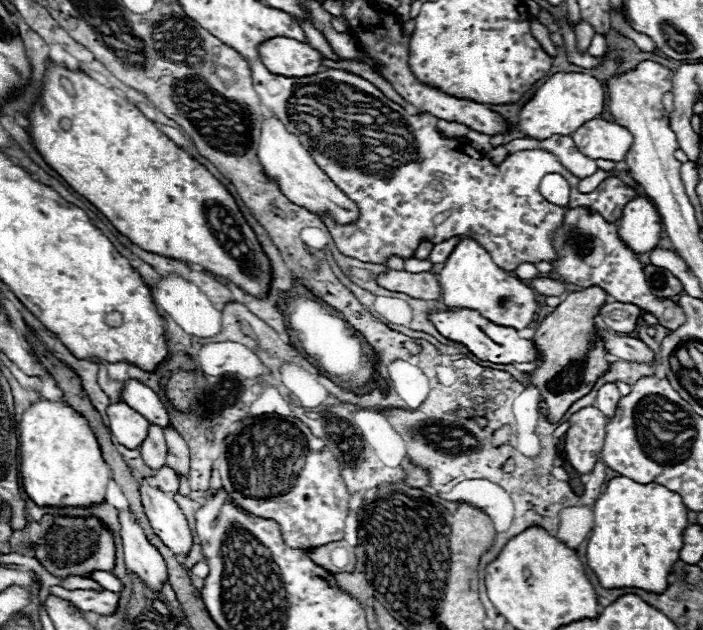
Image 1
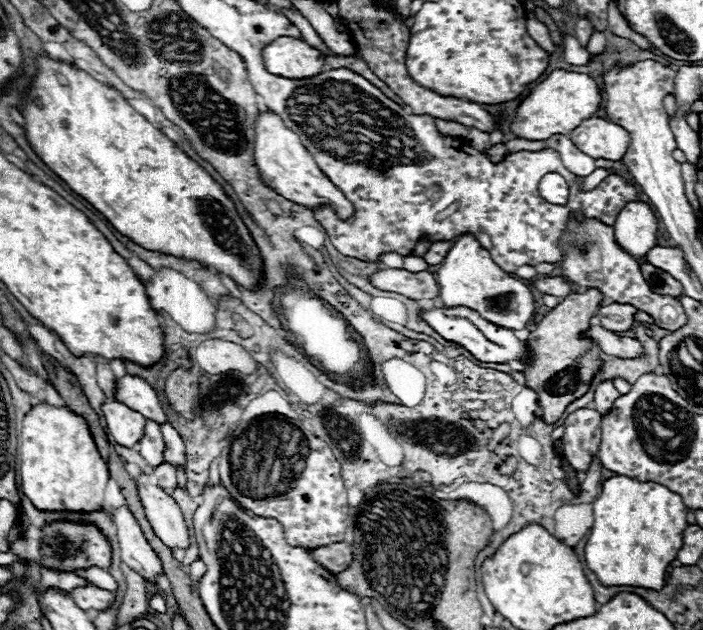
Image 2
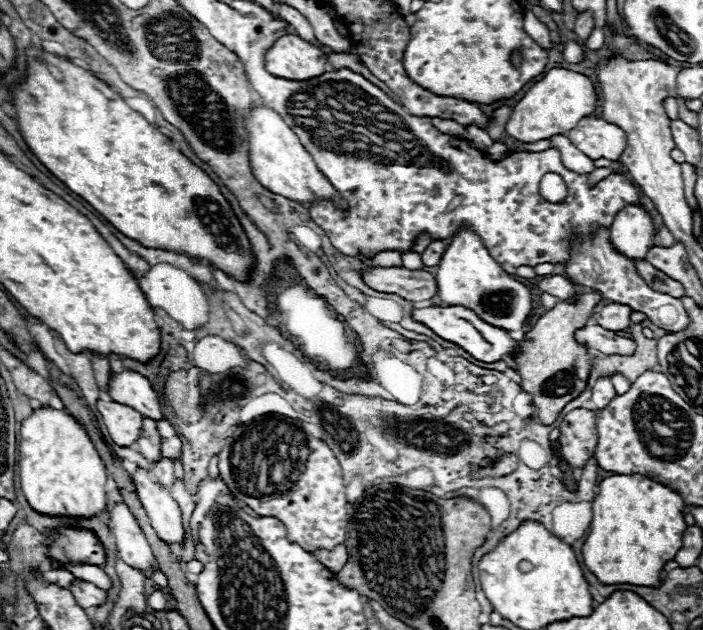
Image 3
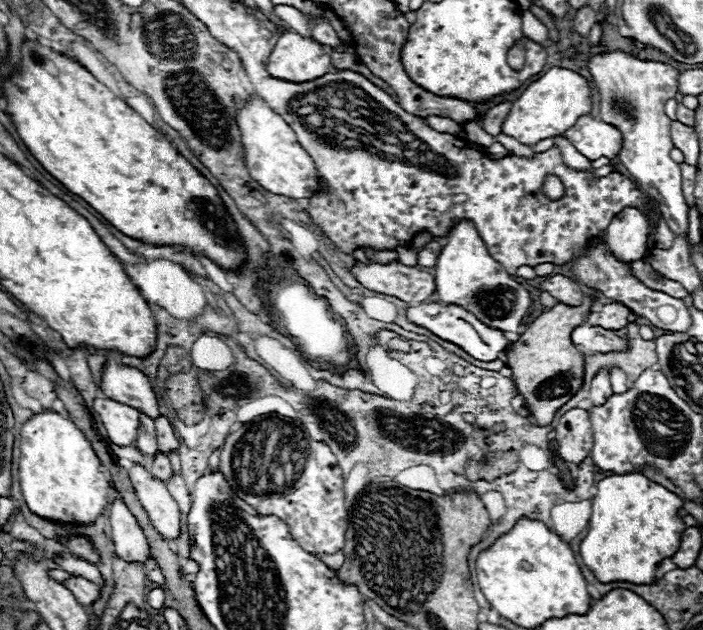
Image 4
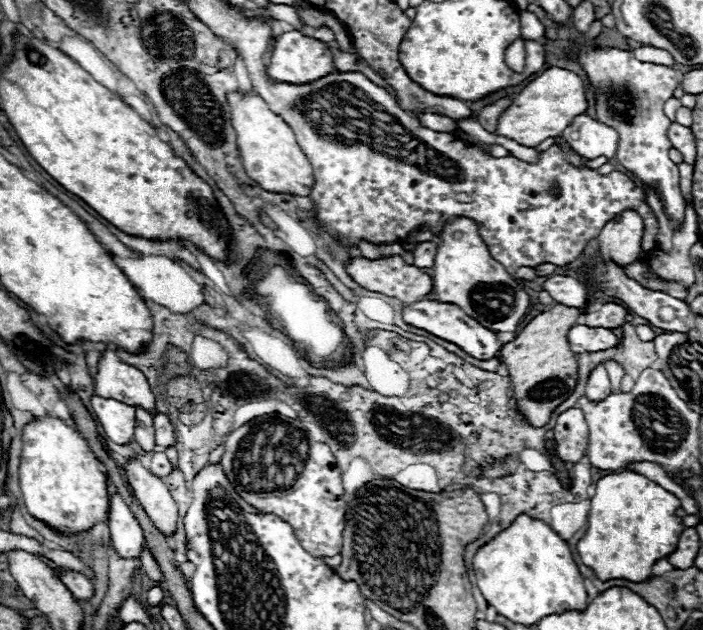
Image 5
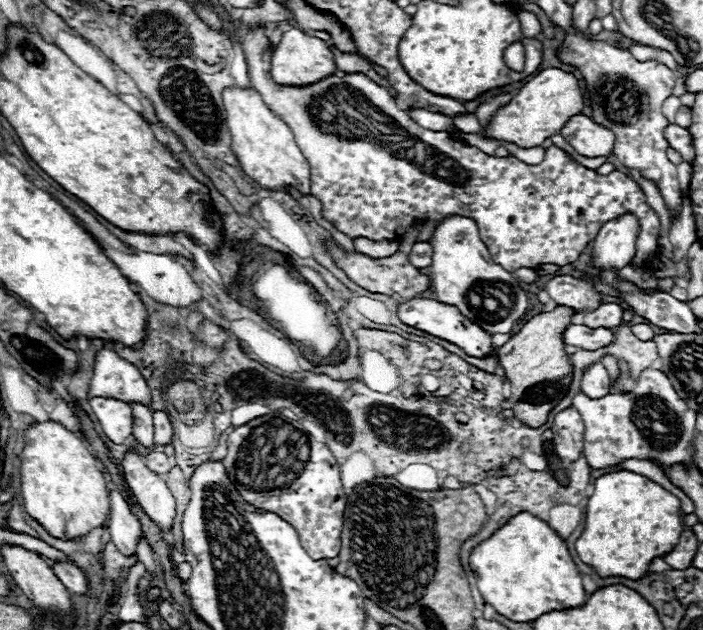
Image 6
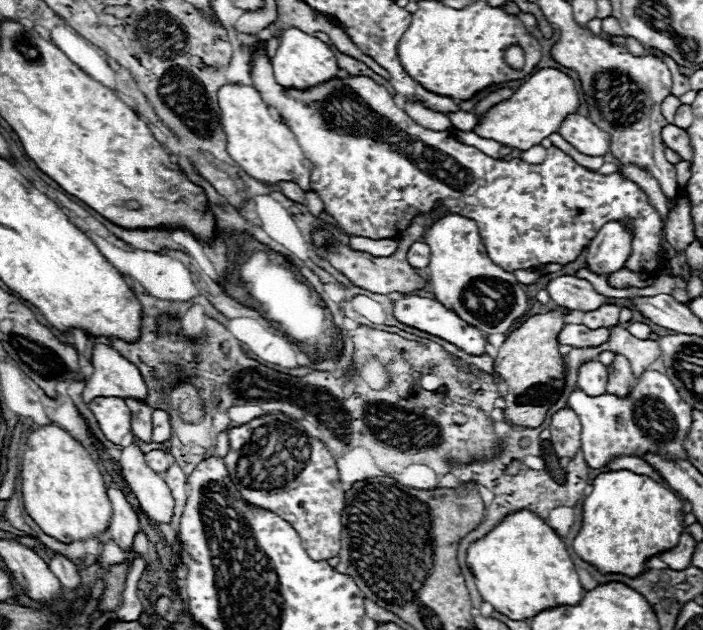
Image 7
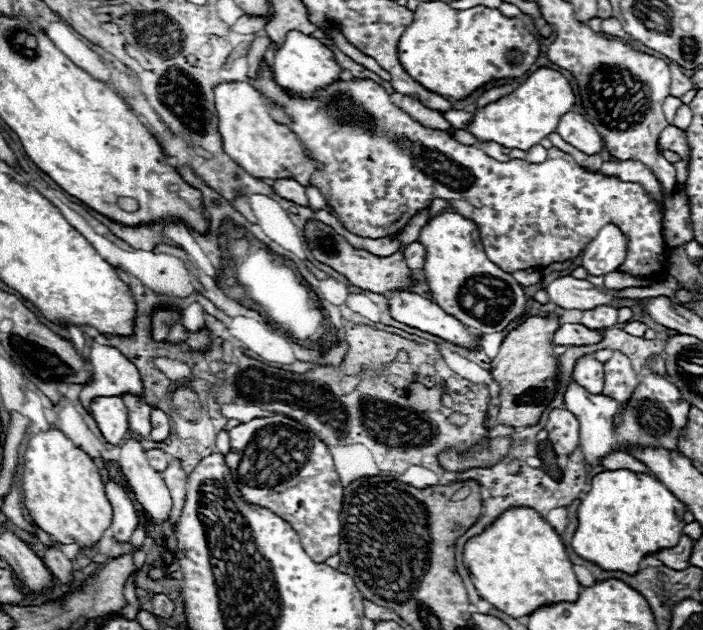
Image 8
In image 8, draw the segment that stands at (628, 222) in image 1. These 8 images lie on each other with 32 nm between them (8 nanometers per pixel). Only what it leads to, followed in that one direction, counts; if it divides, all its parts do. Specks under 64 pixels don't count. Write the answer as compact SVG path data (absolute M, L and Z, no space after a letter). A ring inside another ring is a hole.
M606 224L582 252L582 268L590 276L614 272L626 258L626 238L620 228Z

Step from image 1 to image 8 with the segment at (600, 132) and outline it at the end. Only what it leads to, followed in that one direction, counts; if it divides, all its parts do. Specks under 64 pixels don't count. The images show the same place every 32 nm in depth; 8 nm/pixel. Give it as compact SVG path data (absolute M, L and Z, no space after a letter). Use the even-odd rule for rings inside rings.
M566 112L564 116L560 116L556 132L562 136L564 142L586 154L598 154L604 148L604 142L596 128L576 112Z

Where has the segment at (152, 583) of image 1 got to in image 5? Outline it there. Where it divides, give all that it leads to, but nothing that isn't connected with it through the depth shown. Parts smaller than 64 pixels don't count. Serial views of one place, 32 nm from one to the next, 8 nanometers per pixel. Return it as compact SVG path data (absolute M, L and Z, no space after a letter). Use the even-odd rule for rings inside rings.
M114 492L110 498L108 526L116 552L124 558L138 558L144 544L144 532L118 492Z

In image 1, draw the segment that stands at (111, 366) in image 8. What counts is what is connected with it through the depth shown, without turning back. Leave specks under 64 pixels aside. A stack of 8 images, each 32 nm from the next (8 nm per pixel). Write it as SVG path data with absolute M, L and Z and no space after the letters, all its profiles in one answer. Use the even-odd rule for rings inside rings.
M128 378L122 386L122 394L120 394L122 402L126 402L130 408L134 408L138 414L142 414L148 422L156 422L158 426L168 426L170 418L168 412L164 408L164 404L160 402L158 394L148 388L146 384L142 384L136 378Z

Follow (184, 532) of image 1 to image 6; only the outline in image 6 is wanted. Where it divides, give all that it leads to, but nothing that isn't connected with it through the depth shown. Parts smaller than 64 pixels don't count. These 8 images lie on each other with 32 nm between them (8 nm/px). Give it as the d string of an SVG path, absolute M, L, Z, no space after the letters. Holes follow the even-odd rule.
M134 448L124 454L120 464L130 492L138 500L140 508L150 516L150 520L160 528L172 526L176 502L166 482L144 464L144 458Z

